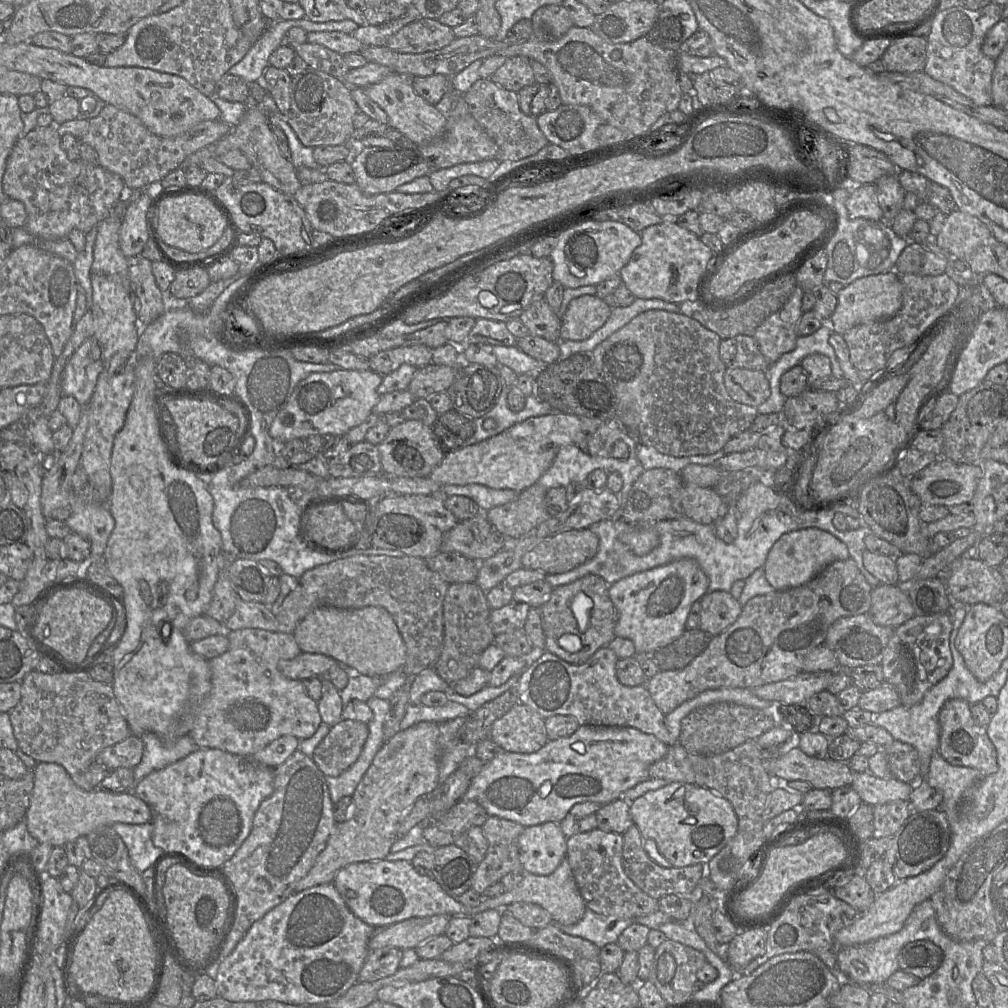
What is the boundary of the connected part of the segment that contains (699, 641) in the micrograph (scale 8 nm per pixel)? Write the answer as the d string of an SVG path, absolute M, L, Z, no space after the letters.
M701 629L685 630L679 638L658 648L650 657L660 671L680 670L707 648L711 638Z

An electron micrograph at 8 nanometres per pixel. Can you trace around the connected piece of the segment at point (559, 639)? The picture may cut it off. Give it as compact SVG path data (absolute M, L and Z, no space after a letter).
M588 574L571 583L553 588L539 608L545 637L545 650L560 659L581 665L615 637L618 612L609 596L609 585L594 574Z

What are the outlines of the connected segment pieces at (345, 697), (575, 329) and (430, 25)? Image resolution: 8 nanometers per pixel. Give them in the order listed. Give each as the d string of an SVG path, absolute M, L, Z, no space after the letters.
M350 667L344 668L349 679L346 687L339 692L343 705L355 699L366 702L372 696L390 700L407 677L401 670L386 676L365 676Z
M582 295L573 299L561 317L560 338L573 341L588 339L605 324L611 310L597 295Z
M417 18L393 34L385 46L399 53L420 54L439 50L450 44L455 38L452 28L441 24L438 19Z

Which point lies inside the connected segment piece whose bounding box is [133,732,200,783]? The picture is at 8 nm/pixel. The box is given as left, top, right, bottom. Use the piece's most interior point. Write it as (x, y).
(157, 754)

